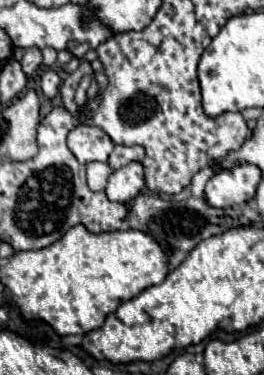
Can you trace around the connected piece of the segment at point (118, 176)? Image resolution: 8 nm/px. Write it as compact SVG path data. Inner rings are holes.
M133 161L117 171L113 171L113 175L107 181L107 197L111 201L117 203L129 203L131 199L135 199L135 195L139 195L145 189L143 183L143 167L141 163Z

